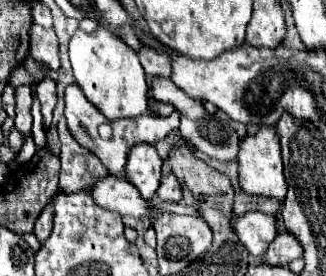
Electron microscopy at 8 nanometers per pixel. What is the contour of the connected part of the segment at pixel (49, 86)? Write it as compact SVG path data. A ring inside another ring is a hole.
M45 77L37 85L37 99L41 101L41 113L43 113L43 123L51 123L51 113L57 105L57 91L55 91L55 81Z

